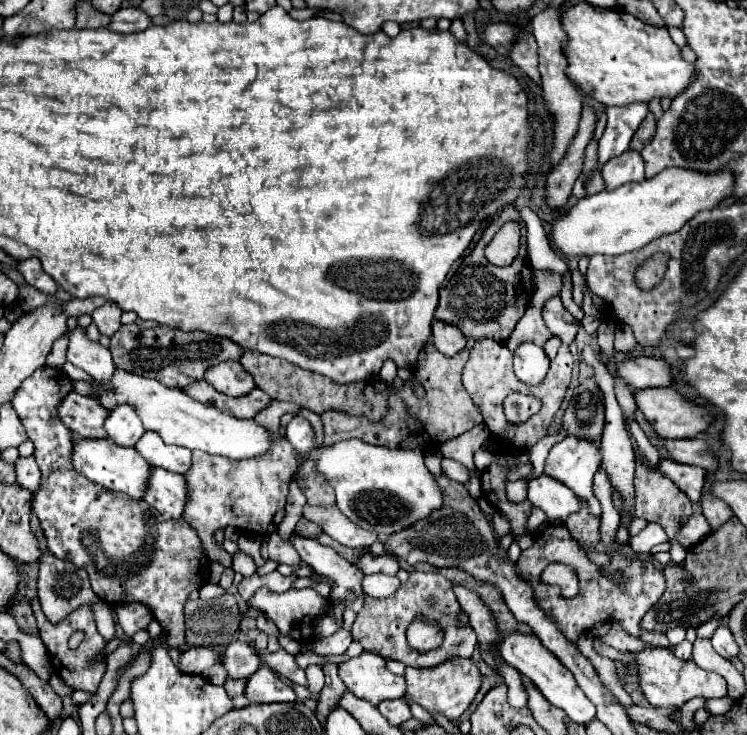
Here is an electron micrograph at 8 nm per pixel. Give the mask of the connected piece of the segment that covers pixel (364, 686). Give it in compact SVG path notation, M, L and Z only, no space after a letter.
M362 652L356 658L348 658L338 664L338 672L348 690L378 706L384 700L402 698L406 692L404 676L396 676L386 668L386 660L372 652Z

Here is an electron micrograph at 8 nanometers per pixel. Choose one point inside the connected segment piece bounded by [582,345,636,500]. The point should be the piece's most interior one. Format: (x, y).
(618, 459)

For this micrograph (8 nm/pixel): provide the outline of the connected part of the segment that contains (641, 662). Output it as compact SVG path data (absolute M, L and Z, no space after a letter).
M602 644L602 647L595 646L595 649L599 649L596 652L600 656L620 662L626 670L634 668L638 682L640 682L640 692L646 698L646 702L650 702L652 706L682 706L694 696L706 696L706 698L724 698L726 696L726 680L720 674L706 672L692 660L688 660L688 662L678 660L670 648L646 646L640 652L618 652L618 650Z

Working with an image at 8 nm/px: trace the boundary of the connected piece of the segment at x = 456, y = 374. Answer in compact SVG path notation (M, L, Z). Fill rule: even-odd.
M468 340L468 346L460 354L456 354L454 358L446 358L444 354L440 354L436 350L436 346L432 342L428 342L420 350L420 358L414 366L414 378L422 384L424 396L416 396L408 382L404 382L402 388L392 388L392 394L398 394L406 402L408 412L412 416L416 416L420 422L424 422L426 432L440 444L450 438L458 438L460 434L464 434L484 422L480 408L472 402L466 388L462 386L462 368L466 366L466 362L470 358L470 348L472 348L472 340Z

